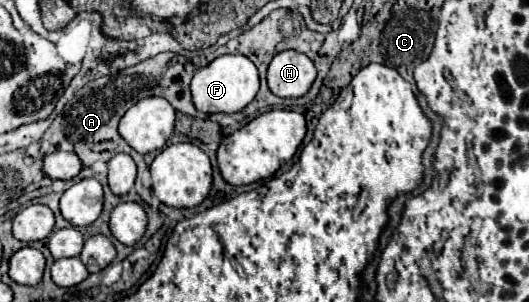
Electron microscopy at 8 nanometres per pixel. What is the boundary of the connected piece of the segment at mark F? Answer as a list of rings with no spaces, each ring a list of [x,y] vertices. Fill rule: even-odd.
[[[223,54],[217,56],[213,62],[207,66],[199,68],[191,80],[191,94],[193,94],[193,104],[199,112],[205,114],[215,114],[215,112],[241,112],[257,94],[259,90],[259,74],[255,64],[243,56],[243,54]]]

